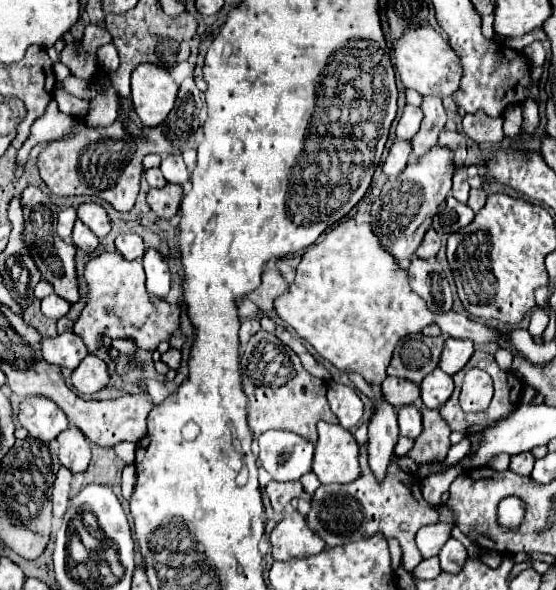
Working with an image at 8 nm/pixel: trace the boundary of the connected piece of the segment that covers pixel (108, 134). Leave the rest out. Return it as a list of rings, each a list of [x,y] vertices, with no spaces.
[[[187,78],[177,94],[177,106],[169,116],[155,128],[137,126],[131,120],[115,120],[109,126],[89,126],[87,122],[77,122],[75,132],[51,142],[39,154],[39,172],[47,188],[55,196],[97,196],[107,200],[115,210],[127,212],[135,206],[139,194],[139,180],[143,174],[143,158],[147,154],[181,154],[187,144],[195,140],[195,132],[203,124],[205,100],[193,78]]]

